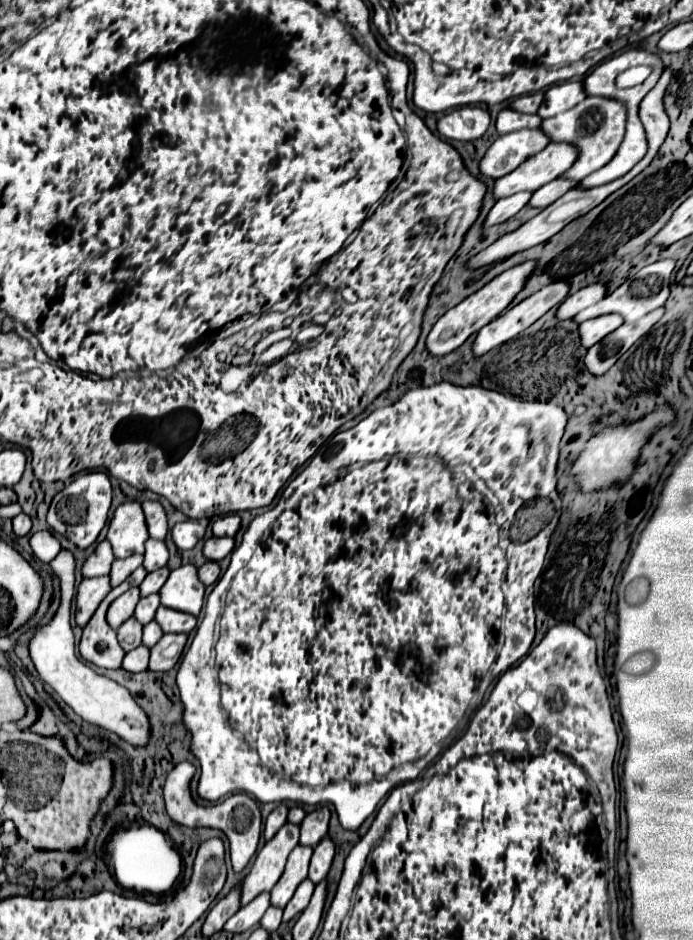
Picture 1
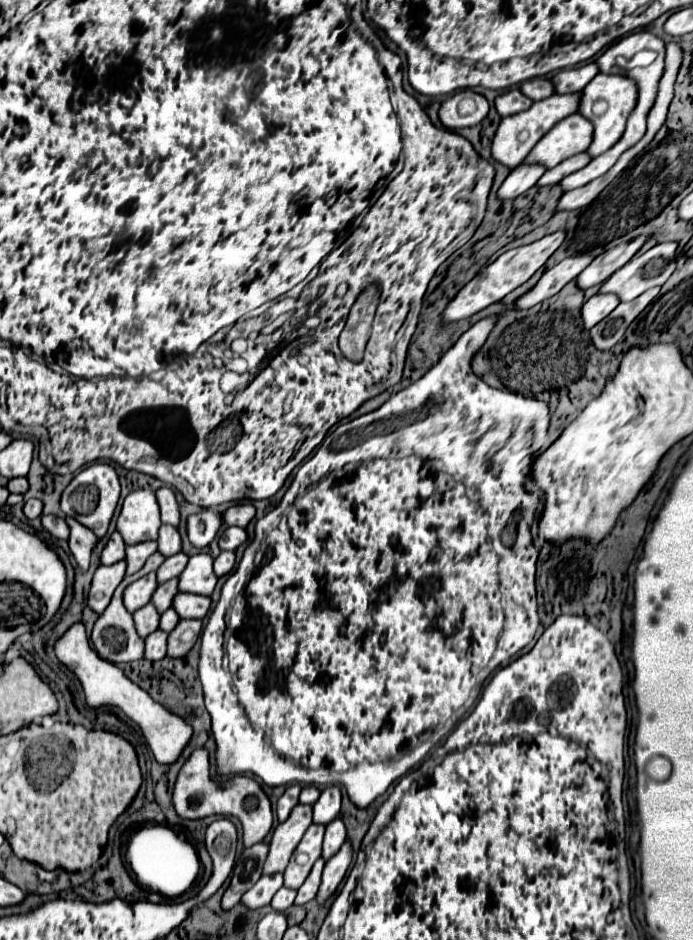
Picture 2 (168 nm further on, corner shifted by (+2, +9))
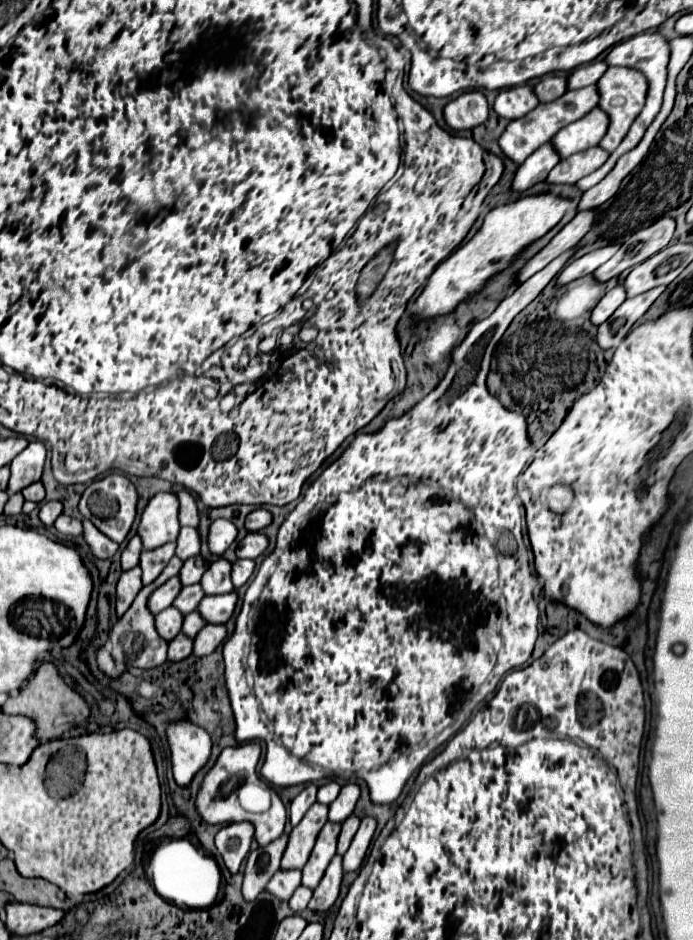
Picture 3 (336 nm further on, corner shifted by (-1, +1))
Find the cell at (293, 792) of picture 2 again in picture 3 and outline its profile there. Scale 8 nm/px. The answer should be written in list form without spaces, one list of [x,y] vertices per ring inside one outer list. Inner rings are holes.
[[[309,784],[303,792],[299,792],[293,798],[293,802],[289,806],[289,822],[291,822],[291,826],[297,826],[299,824],[299,820],[305,816],[305,812],[315,802],[315,796],[317,796],[317,786],[315,784]]]

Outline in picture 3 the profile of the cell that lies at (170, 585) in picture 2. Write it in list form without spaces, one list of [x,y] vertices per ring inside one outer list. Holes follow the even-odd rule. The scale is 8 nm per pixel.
[[[193,584],[193,586],[183,586],[181,592],[177,594],[177,598],[173,600],[173,608],[181,610],[181,614],[189,614],[197,608],[199,600],[203,598],[205,594],[201,592],[201,586],[199,584]]]

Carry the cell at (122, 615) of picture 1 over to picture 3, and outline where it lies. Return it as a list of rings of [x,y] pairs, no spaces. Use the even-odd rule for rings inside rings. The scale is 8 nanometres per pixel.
[[[175,576],[175,578],[169,578],[163,586],[159,586],[155,592],[151,592],[151,596],[149,596],[149,600],[147,600],[147,608],[149,608],[153,614],[157,614],[157,612],[169,608],[171,602],[175,600],[175,596],[179,594],[179,590],[181,590],[179,578],[177,578],[177,576]]]

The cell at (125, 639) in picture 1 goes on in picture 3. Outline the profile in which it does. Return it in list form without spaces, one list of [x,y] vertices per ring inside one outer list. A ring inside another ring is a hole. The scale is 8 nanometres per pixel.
[[[167,608],[159,614],[155,614],[155,630],[163,640],[173,640],[181,632],[183,614],[175,608]]]

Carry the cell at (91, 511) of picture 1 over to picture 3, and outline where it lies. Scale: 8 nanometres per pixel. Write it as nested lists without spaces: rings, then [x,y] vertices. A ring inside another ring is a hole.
[[[107,474],[105,478],[89,484],[79,500],[79,512],[83,518],[91,520],[105,536],[113,542],[121,544],[135,520],[135,506],[137,506],[137,492],[135,486],[123,474]]]

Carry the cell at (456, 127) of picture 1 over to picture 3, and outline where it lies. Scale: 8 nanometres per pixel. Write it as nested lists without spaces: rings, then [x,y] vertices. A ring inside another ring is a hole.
[[[465,92],[445,106],[445,122],[453,130],[471,130],[489,116],[487,100],[481,92]]]

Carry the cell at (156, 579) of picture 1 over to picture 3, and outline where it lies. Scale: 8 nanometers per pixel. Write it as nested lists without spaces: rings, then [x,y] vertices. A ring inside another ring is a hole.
[[[201,556],[197,558],[189,558],[183,562],[183,568],[179,572],[179,580],[181,580],[181,586],[187,586],[187,584],[197,584],[205,572],[207,564]]]

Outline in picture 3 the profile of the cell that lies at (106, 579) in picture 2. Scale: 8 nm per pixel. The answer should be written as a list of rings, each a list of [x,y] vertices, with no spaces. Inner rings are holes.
[[[139,566],[121,574],[121,578],[117,582],[117,604],[115,604],[117,616],[125,614],[125,610],[133,602],[135,594],[141,590],[141,586],[143,584],[141,584],[141,568]]]

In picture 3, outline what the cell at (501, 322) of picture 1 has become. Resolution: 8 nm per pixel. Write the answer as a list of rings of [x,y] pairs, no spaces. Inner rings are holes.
[[[611,244],[609,248],[599,248],[597,252],[589,252],[573,262],[569,262],[561,272],[559,272],[559,278],[557,278],[557,286],[567,286],[569,282],[581,278],[581,276],[587,276],[587,274],[593,274],[597,266],[605,264],[615,252],[617,252],[617,244]]]

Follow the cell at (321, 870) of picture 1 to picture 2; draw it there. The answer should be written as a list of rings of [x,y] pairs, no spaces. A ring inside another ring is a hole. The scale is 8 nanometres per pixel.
[[[336,818],[334,822],[330,822],[330,824],[326,826],[322,858],[324,858],[324,860],[332,858],[332,856],[340,850],[340,846],[344,844],[344,840],[346,840],[346,824],[344,824],[340,818]]]

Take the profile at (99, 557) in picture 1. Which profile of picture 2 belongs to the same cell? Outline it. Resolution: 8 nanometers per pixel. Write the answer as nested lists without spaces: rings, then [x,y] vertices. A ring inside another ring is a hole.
[[[114,532],[114,534],[110,536],[110,540],[106,542],[106,548],[102,550],[102,556],[100,556],[102,564],[114,564],[114,562],[124,560],[124,556],[126,556],[124,548],[126,548],[126,544],[124,544],[120,532]]]

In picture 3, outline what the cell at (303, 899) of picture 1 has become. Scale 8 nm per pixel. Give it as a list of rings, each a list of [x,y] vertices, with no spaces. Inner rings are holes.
[[[335,856],[331,864],[325,870],[325,876],[321,878],[319,886],[313,890],[313,898],[309,902],[309,908],[315,912],[325,912],[329,910],[337,896],[339,896],[339,886],[341,886],[343,870],[341,870],[341,856]]]

